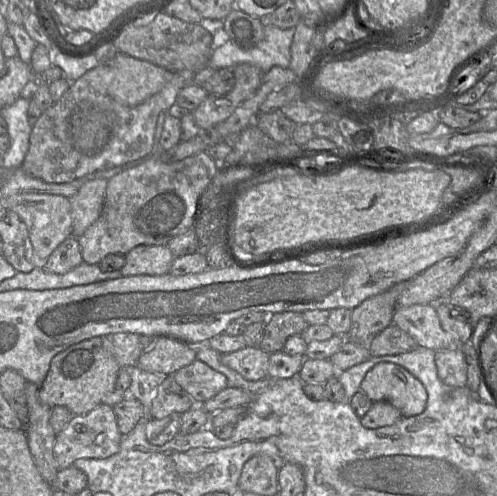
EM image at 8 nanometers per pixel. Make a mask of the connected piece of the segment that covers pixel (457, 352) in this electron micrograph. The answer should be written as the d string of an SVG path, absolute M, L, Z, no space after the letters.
M454 343L452 348L437 351L435 363L440 380L450 387L467 385L468 364L465 354Z

